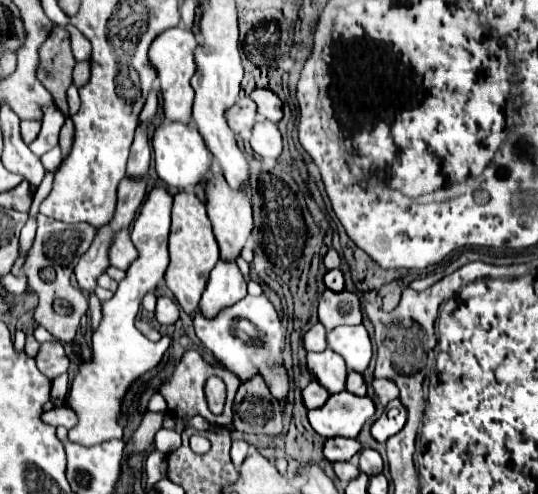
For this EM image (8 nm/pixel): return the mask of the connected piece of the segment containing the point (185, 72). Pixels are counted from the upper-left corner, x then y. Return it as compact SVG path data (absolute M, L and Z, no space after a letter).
M171 27L163 33L159 33L151 47L149 47L149 63L153 65L159 81L161 81L161 95L163 95L163 113L167 121L191 121L191 103L193 103L193 91L191 91L191 75L195 71L193 63L193 51L197 47L195 35L185 27Z

